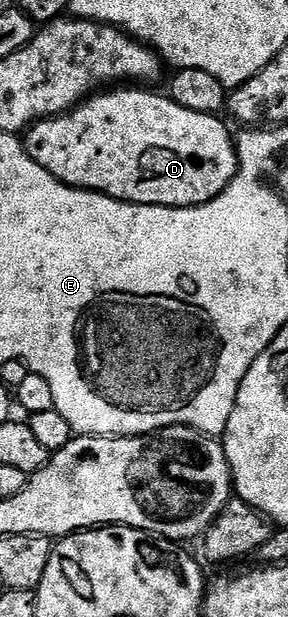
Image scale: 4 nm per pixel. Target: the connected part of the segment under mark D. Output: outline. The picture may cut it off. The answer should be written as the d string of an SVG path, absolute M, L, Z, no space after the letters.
M119 86L114 90L92 95L61 116L52 116L50 120L38 120L25 132L25 147L29 158L33 158L37 166L45 166L45 170L49 170L49 174L53 174L61 182L71 184L74 188L88 188L91 192L103 192L106 196L112 196L130 204L152 204L162 208L192 208L217 198L217 194L221 194L221 190L225 190L229 182L233 182L235 172L239 169L239 153L236 141L233 139L233 132L231 136L230 130L219 121L218 115L210 116L197 114L197 110L185 110L185 106L177 106L177 102L171 99L170 95L158 96L151 91L155 90L148 90L143 86Z

